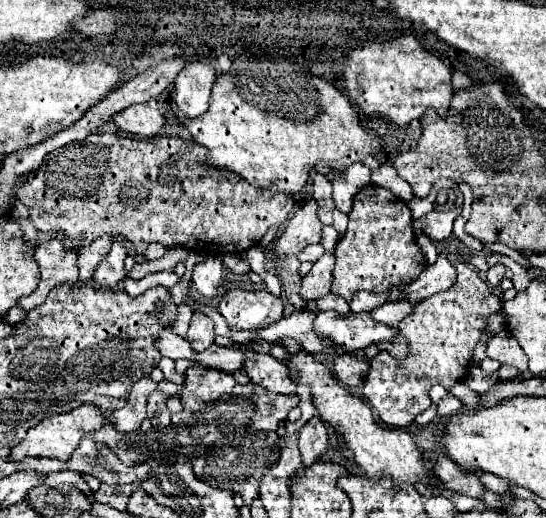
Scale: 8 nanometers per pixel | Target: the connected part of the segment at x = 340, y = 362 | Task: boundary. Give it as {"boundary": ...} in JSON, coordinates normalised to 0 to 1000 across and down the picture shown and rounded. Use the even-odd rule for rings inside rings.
{"boundary":[[[626,681],[612,693],[612,720],[634,747],[659,743],[663,732],[674,724],[678,701],[674,697],[656,697],[641,681]]]}

